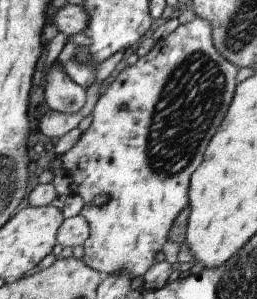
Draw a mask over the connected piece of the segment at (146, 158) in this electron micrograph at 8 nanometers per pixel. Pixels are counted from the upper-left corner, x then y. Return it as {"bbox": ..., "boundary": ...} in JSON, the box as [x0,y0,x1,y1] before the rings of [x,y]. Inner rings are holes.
{"bbox":[60,17,238,281],"boundary":[[[194,17],[193,20],[183,25],[178,25],[176,29],[168,34],[166,38],[158,39],[154,42],[144,56],[137,58],[132,65],[127,65],[120,70],[111,84],[108,84],[96,100],[91,112],[91,122],[84,132],[81,132],[78,139],[72,144],[72,147],[60,155],[61,168],[70,176],[72,182],[69,185],[71,193],[78,194],[83,198],[84,206],[81,209],[82,215],[89,224],[88,238],[84,240],[83,255],[81,259],[88,268],[99,272],[101,275],[128,275],[130,281],[137,276],[142,276],[148,268],[152,266],[154,256],[160,252],[166,244],[166,234],[178,216],[178,212],[189,204],[188,187],[191,172],[196,170],[203,157],[204,149],[220,121],[224,118],[228,103],[232,98],[235,86],[237,85],[234,76],[238,68],[229,63],[223,56],[216,52],[212,44],[211,28],[206,20]]]}

